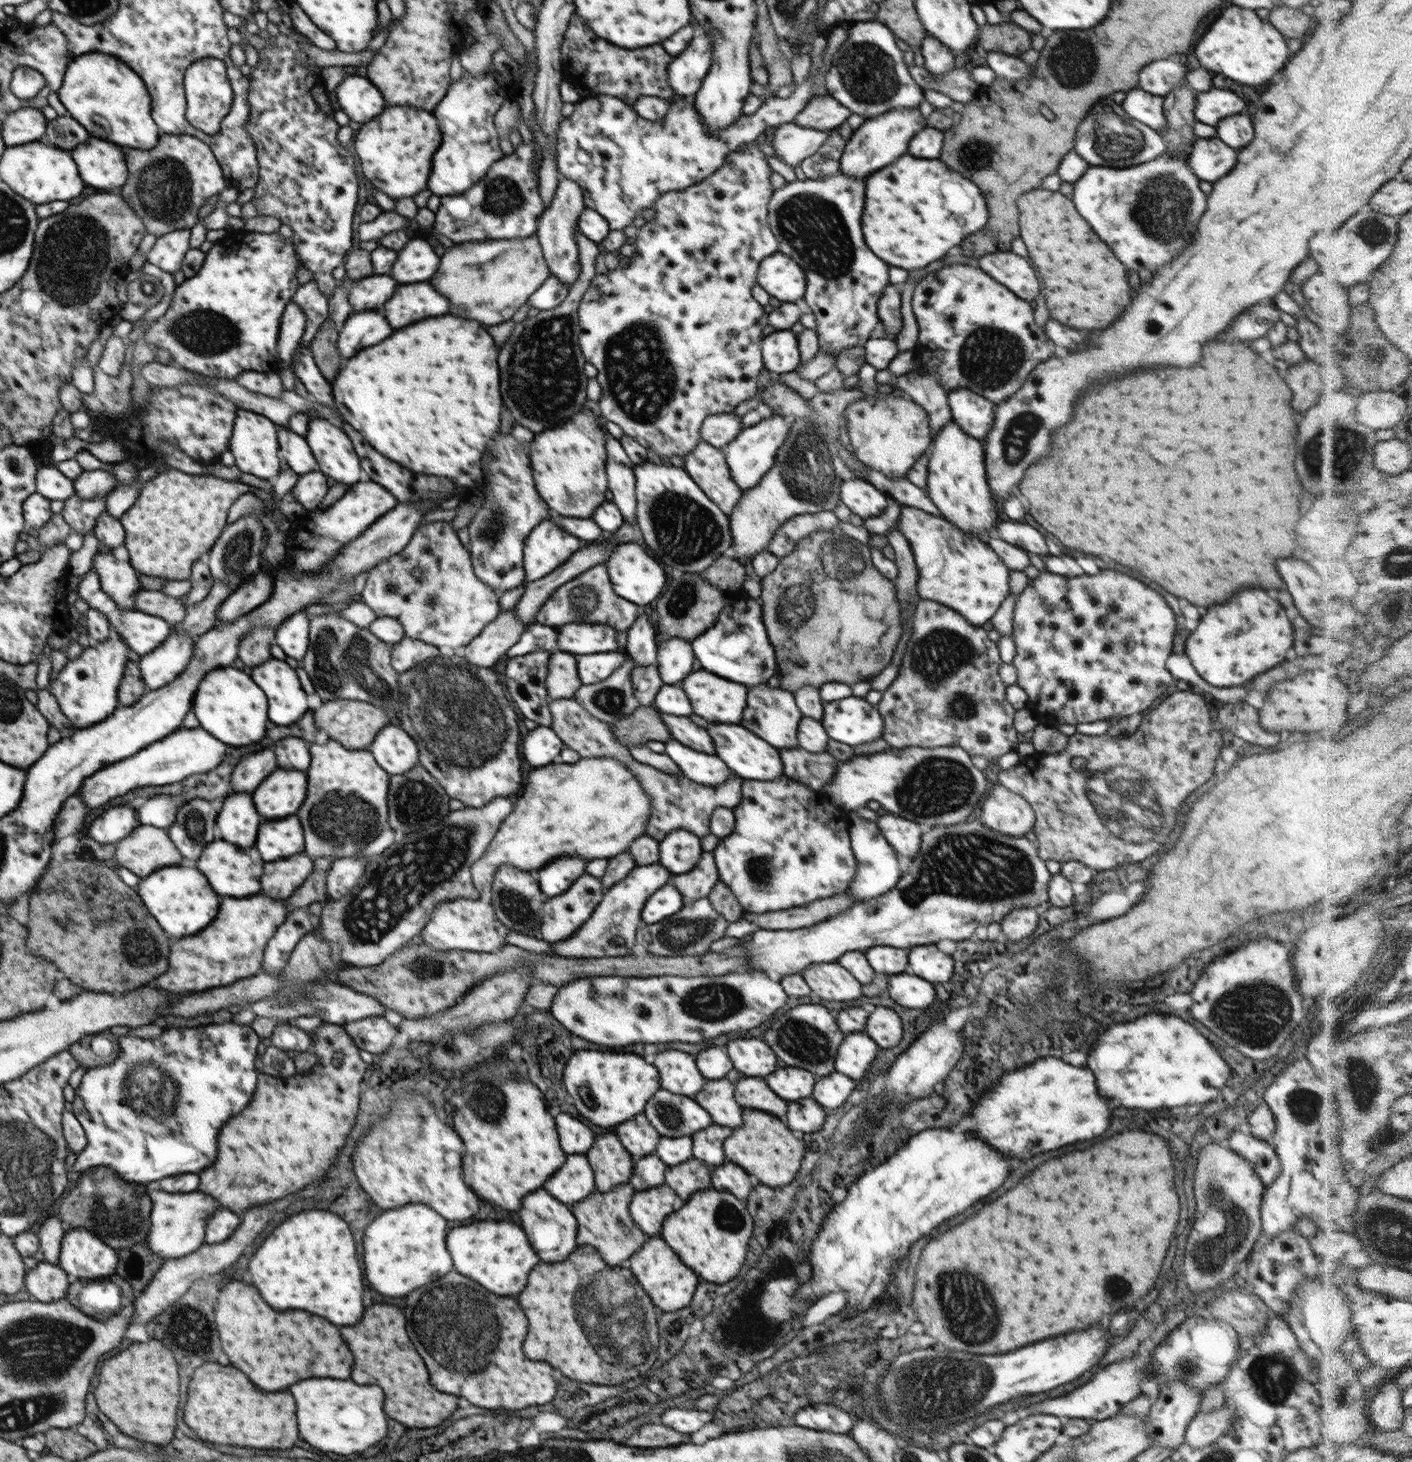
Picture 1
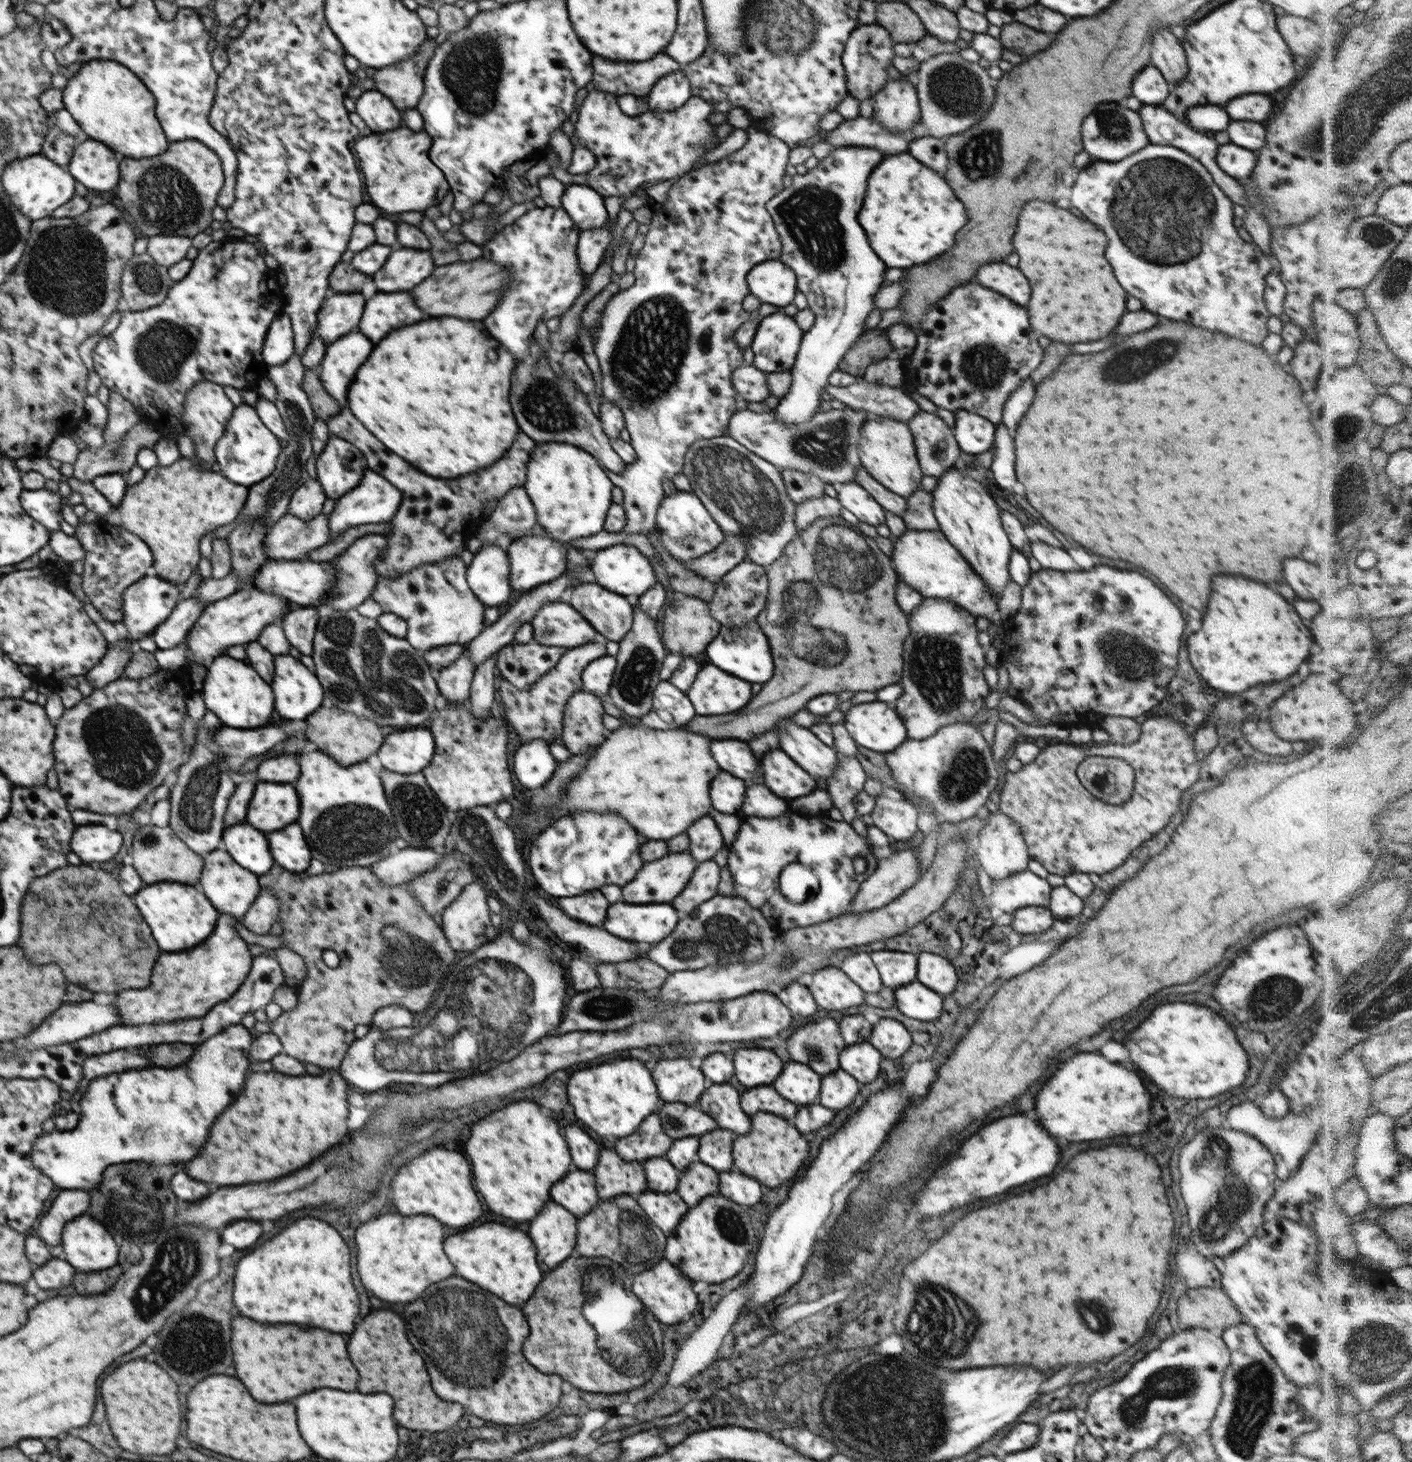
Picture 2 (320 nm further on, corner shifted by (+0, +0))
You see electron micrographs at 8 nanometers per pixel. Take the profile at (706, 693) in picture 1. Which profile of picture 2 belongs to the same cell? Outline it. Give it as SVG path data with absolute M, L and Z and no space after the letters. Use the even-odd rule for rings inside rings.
M708 664L698 672L688 698L698 714L726 714L744 708L752 698L752 690L750 682Z

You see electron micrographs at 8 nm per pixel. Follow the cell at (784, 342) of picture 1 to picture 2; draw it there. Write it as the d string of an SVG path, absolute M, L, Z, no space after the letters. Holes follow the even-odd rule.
M782 310L763 317L754 333L751 345L755 356L753 365L765 373L790 371L795 363L804 333L794 317L784 314Z

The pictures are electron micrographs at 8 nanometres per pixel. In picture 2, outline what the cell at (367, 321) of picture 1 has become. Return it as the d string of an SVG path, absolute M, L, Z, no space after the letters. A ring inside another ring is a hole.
M358 328L327 345L317 371L326 392L342 408L346 407L348 386L352 384L358 368L368 360L372 348L372 342L366 340Z

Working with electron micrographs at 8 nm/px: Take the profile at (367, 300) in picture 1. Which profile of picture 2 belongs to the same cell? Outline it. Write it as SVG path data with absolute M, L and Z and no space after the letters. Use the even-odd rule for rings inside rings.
M343 292L327 295L320 305L315 326L315 336L319 336L327 345L359 326L364 312L364 296L358 292Z

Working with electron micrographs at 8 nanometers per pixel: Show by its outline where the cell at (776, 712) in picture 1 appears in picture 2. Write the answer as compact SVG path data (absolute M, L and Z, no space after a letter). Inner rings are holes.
M789 717L775 726L781 749L814 778L828 778L837 769L837 751L826 746L809 728L798 726Z

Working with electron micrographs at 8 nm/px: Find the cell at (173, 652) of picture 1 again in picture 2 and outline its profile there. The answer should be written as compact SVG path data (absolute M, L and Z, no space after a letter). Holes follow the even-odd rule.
M254 586L238 589L234 594L208 604L187 634L186 642L190 654L186 667L191 669L193 663L197 663L198 667L208 667L213 662L213 658L224 655L225 649L229 646L236 646L236 644L245 646L255 641L265 626L283 618L287 608L289 608L289 601L284 597L273 592L264 592Z

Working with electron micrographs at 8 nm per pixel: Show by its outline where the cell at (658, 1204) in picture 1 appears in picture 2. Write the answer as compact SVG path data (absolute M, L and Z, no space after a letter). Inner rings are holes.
M676 1191L666 1194L646 1192L637 1196L636 1200L654 1224L662 1228L664 1234L670 1234L682 1220L682 1216L688 1212L688 1206Z

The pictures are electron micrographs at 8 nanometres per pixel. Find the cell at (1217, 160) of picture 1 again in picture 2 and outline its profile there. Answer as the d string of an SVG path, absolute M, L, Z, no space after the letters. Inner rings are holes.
M1224 144L1218 148L1218 166L1228 176L1235 179L1246 180L1254 170L1257 163L1257 154L1237 144Z

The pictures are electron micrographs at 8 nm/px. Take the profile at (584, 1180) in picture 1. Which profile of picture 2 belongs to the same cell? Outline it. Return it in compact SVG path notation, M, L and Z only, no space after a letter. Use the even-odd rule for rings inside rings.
M574 1170L568 1172L562 1182L556 1182L550 1190L550 1196L556 1204L570 1210L574 1216L588 1214L598 1204L598 1194L594 1186L594 1176L590 1172Z

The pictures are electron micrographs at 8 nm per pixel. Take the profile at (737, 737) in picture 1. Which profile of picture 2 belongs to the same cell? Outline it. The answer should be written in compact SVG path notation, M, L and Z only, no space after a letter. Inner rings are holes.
M773 748L762 757L763 784L774 794L797 805L799 799L817 788L817 782L781 748Z

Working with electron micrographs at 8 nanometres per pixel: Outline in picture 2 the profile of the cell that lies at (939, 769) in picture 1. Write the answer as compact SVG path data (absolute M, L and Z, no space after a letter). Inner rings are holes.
M955 722L954 724L949 724L939 728L932 736L923 739L906 739L898 748L894 749L892 752L885 753L886 762L892 769L894 778L899 782L899 785L903 788L903 791L908 794L912 793L917 797L920 797L935 813L942 815L945 818L945 823L955 823L967 818L972 818L975 816L975 812L984 805L984 803L989 799L990 794L993 794L996 786L998 786L998 764L995 761L997 754L990 748L987 740L983 737L979 726L971 725L970 723Z

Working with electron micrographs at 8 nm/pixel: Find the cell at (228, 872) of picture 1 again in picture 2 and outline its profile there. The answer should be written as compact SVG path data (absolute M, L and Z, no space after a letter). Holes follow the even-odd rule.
M216 849L207 853L203 861L203 870L200 878L200 891L208 901L212 902L214 909L220 913L226 913L234 918L243 918L248 909L254 905L254 901L260 892L259 876L245 870L228 854L228 851Z

